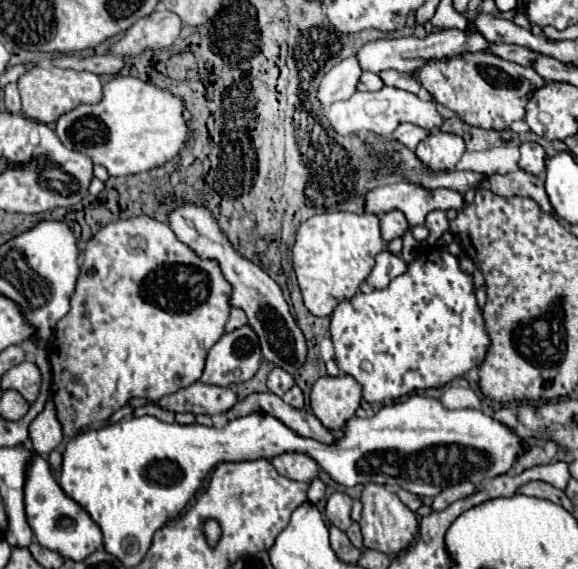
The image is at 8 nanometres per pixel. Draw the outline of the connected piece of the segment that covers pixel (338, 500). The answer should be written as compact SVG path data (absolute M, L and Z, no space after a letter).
M335 491L329 499L327 499L327 509L325 509L325 517L331 525L339 527L341 531L347 531L351 527L351 503L353 499L341 491Z

